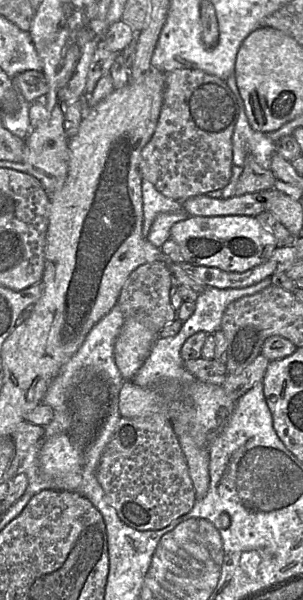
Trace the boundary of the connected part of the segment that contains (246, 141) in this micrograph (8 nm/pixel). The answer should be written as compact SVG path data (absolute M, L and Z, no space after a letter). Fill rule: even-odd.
M232 73L226 82L239 106L238 121L232 137L233 165L243 167L246 154L251 152L261 167L270 169L272 156L276 152L275 142L268 134L254 130L249 124L235 73Z

